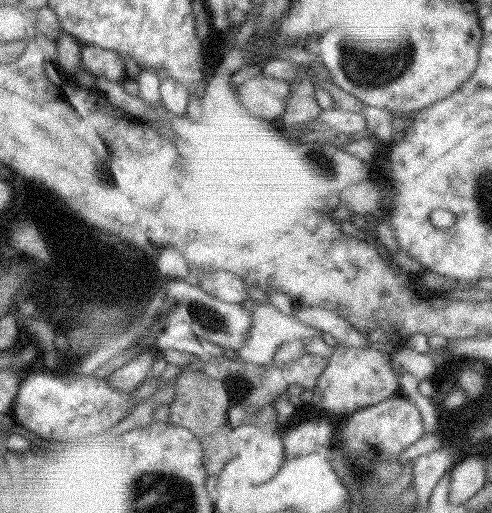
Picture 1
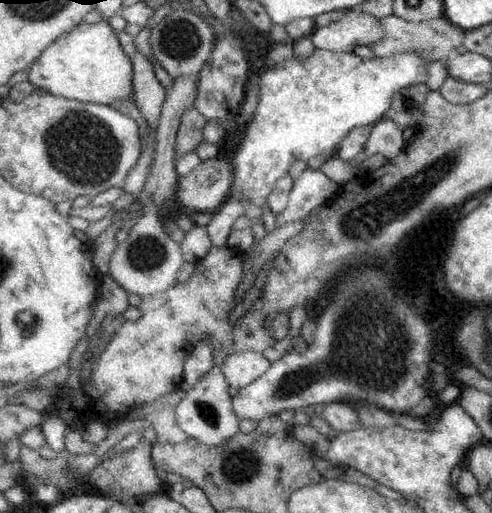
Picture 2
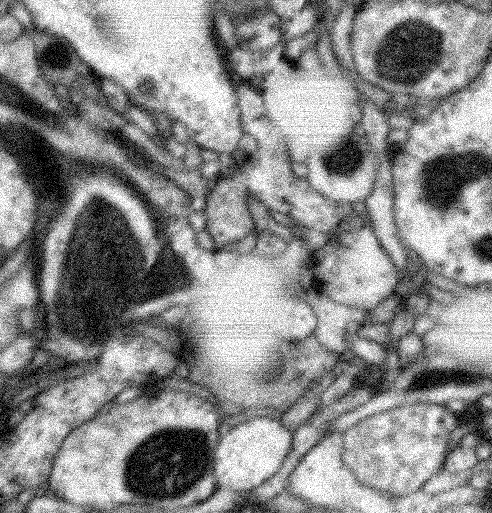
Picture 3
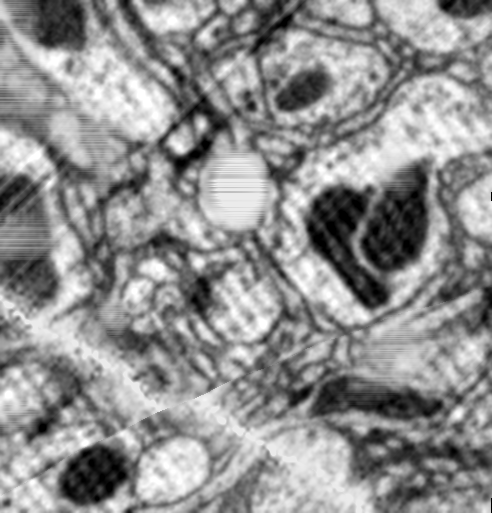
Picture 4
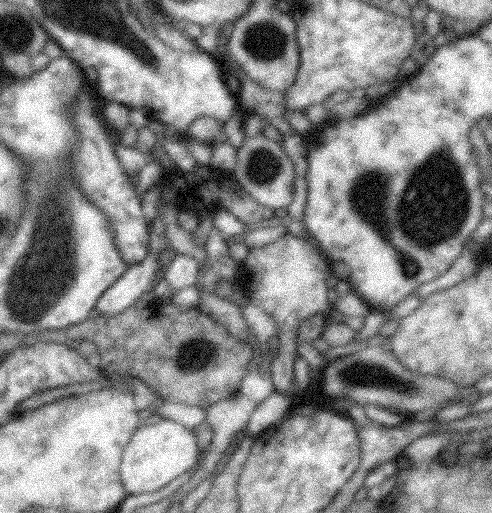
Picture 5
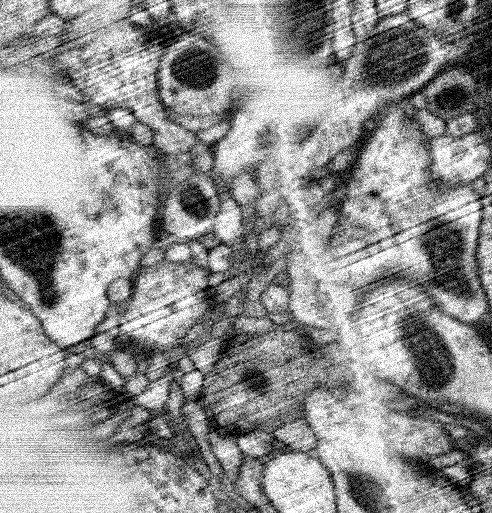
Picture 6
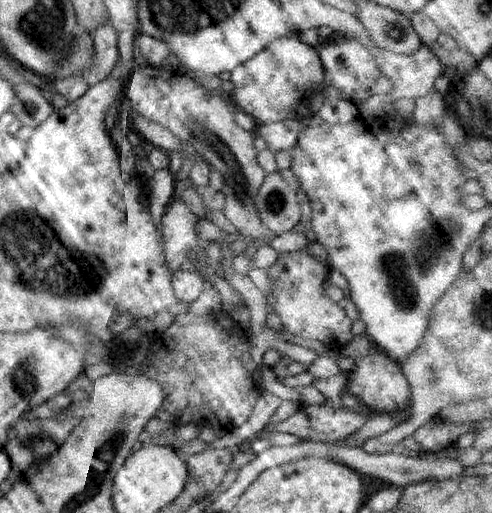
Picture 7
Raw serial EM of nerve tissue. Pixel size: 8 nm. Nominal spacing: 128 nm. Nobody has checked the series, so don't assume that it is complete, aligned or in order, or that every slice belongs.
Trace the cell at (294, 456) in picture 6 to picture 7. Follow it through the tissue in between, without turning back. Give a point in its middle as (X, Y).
(150, 479)

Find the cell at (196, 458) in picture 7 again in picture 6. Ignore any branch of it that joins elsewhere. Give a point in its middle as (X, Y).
(247, 482)

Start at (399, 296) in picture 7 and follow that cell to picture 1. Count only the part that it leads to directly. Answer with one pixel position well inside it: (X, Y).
(456, 154)

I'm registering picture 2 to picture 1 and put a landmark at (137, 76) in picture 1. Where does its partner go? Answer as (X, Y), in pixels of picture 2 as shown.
(317, 155)

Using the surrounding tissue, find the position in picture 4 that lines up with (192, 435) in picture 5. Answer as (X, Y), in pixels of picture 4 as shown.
(192, 453)

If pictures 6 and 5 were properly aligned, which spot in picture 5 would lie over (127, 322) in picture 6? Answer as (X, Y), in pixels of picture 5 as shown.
(323, 296)

